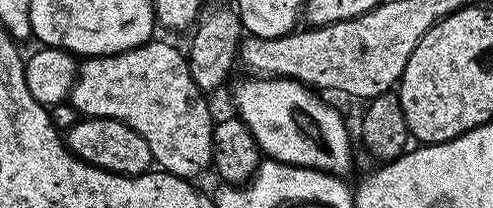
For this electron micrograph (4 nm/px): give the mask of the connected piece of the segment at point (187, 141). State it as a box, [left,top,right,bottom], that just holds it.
[68,39,216,181]

